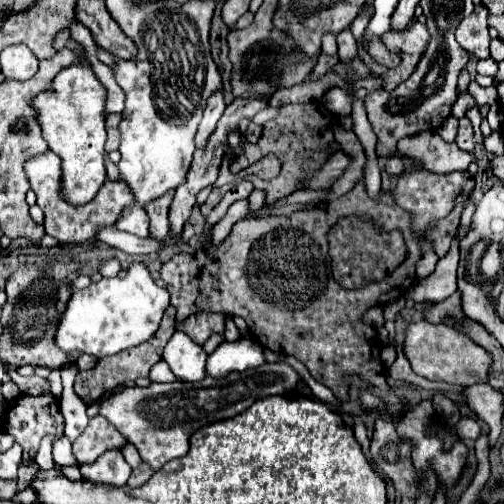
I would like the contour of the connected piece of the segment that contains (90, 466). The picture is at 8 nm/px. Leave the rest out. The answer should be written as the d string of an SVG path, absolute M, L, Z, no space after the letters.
M107 451L95 463L81 463L79 469L83 479L115 487L125 485L131 475L131 465L125 461L121 451Z

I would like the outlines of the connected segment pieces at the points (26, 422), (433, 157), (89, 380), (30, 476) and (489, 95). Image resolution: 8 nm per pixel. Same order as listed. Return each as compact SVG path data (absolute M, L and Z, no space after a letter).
M51 393L41 397L19 395L7 409L5 429L23 447L25 465L33 463L43 435L63 437L63 415Z
M437 131L403 137L403 141L397 145L397 153L413 161L421 161L425 169L433 173L465 171L467 165L475 161L473 153L461 151L455 143L445 143Z
M169 305L167 311L165 311L165 315L163 315L163 321L161 321L157 333L155 333L151 339L147 339L143 345L131 347L131 349L127 349L127 351L123 351L123 353L119 353L119 355L103 357L101 361L97 361L97 365L95 365L93 369L89 369L89 371L79 371L79 373L77 373L77 379L75 379L75 393L77 393L85 403L91 403L91 401L99 399L103 393L115 389L115 387L121 385L121 383L135 381L135 379L139 379L139 377L149 377L151 367L153 367L157 361L161 361L161 353L163 353L165 343L167 343L169 337L175 333L175 327L173 327L173 325L175 325L175 313L177 313L175 307Z
M20 464L17 474L17 489L19 489L19 491L21 491L21 489L26 489L29 486L29 484L33 481L35 473L37 473L38 470L39 467L34 464L30 466L24 466Z
M474 79L468 85L468 93L474 97L477 104L482 106L488 104L491 106L498 101L498 93L493 85L483 88Z

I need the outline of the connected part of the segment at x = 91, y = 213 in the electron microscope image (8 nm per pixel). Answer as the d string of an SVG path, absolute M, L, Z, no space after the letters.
M45 151L43 155L31 157L23 163L23 171L31 183L31 189L37 195L37 205L45 213L45 233L55 237L61 243L83 243L89 239L95 239L95 229L115 225L123 205L129 205L133 197L127 193L127 185L123 181L105 181L105 185L99 189L93 201L89 201L83 207L71 207L71 203L63 201L59 197L59 177L61 177L61 161L55 153Z

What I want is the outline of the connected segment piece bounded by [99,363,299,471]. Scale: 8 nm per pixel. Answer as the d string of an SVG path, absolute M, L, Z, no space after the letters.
M265 363L257 369L231 373L227 379L211 379L187 383L149 383L149 387L127 387L99 401L99 415L103 415L123 437L133 443L145 463L155 471L167 461L187 455L189 437L205 425L233 417L249 409L259 397L285 395L293 391L299 375L287 363Z

